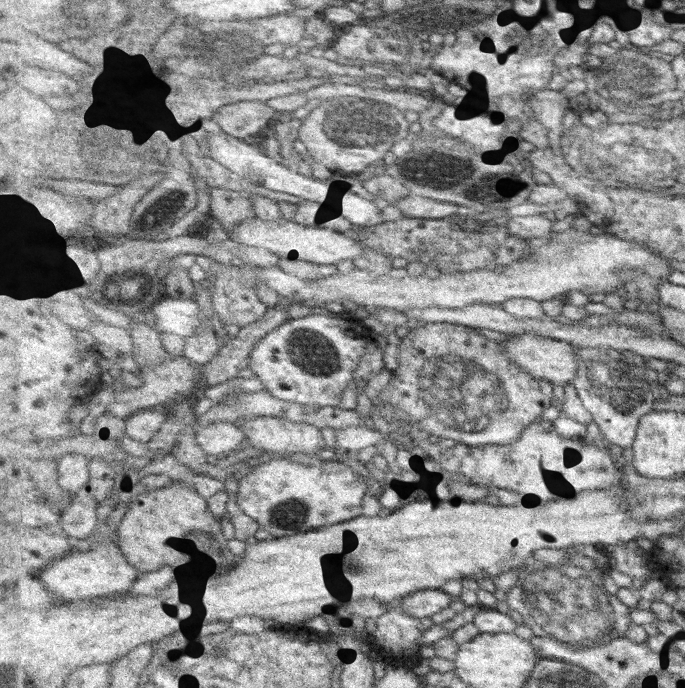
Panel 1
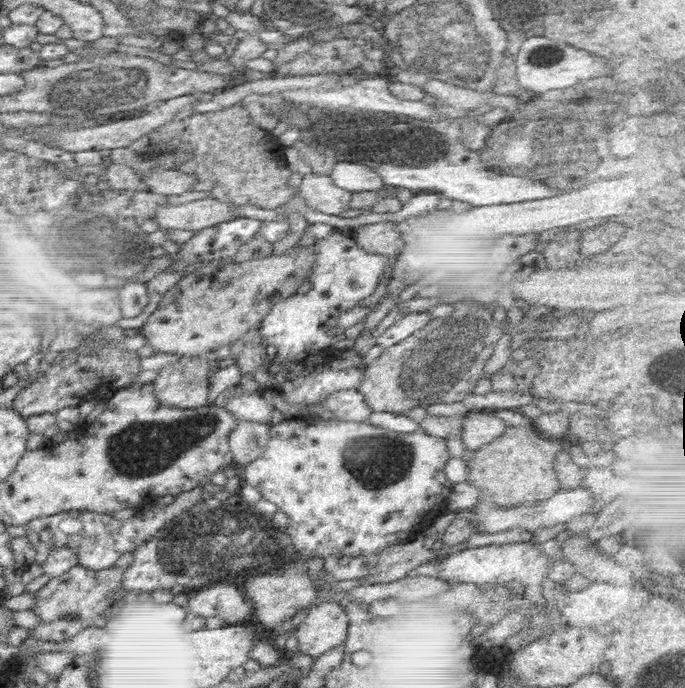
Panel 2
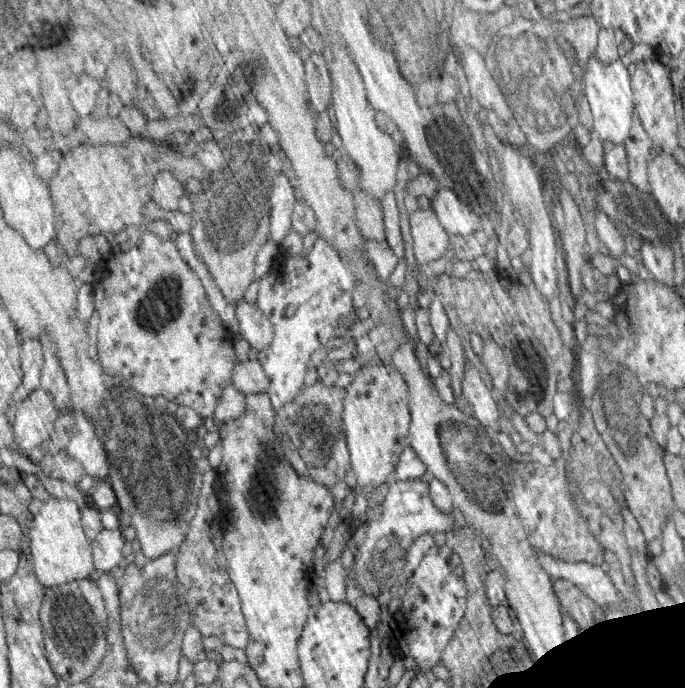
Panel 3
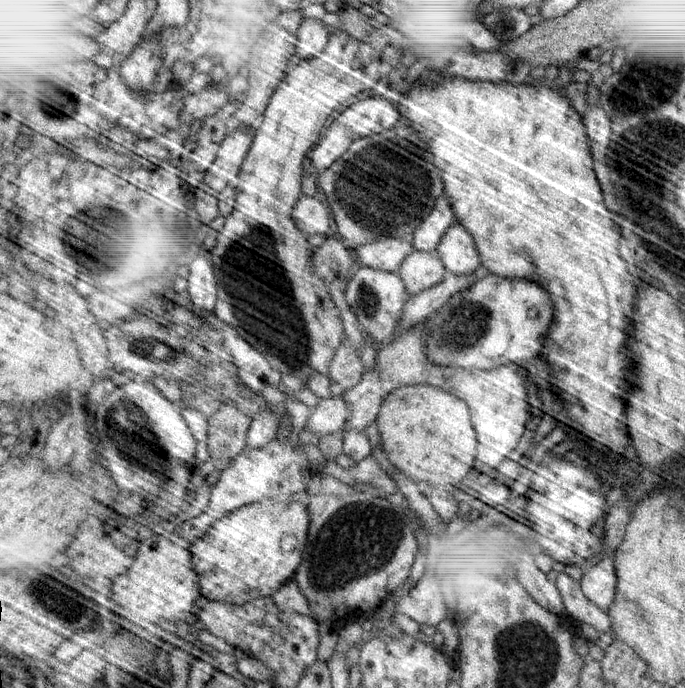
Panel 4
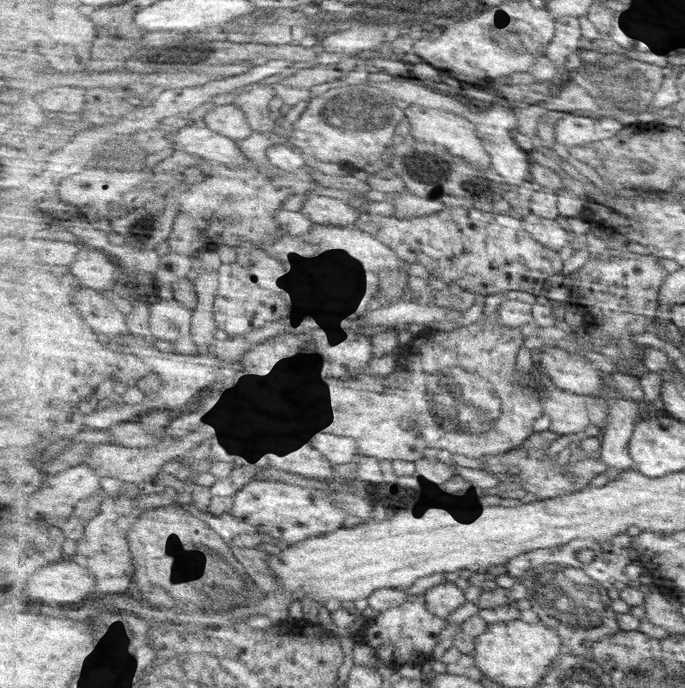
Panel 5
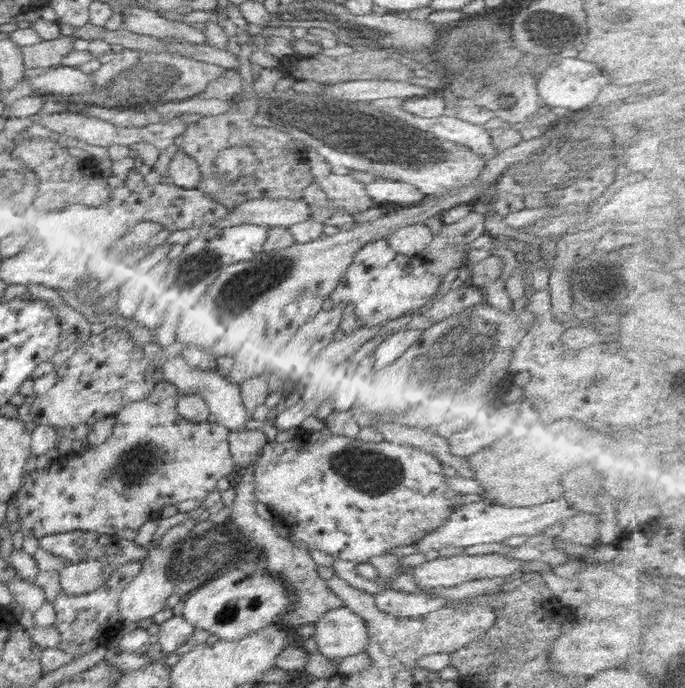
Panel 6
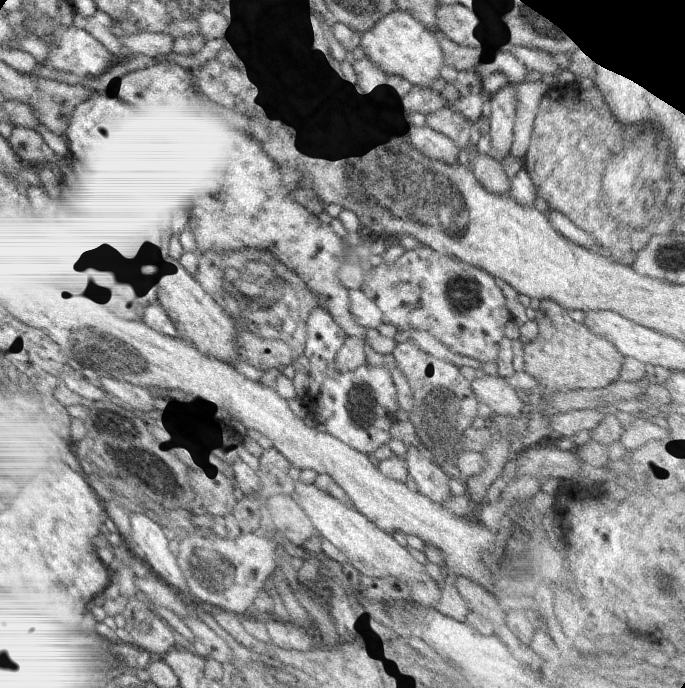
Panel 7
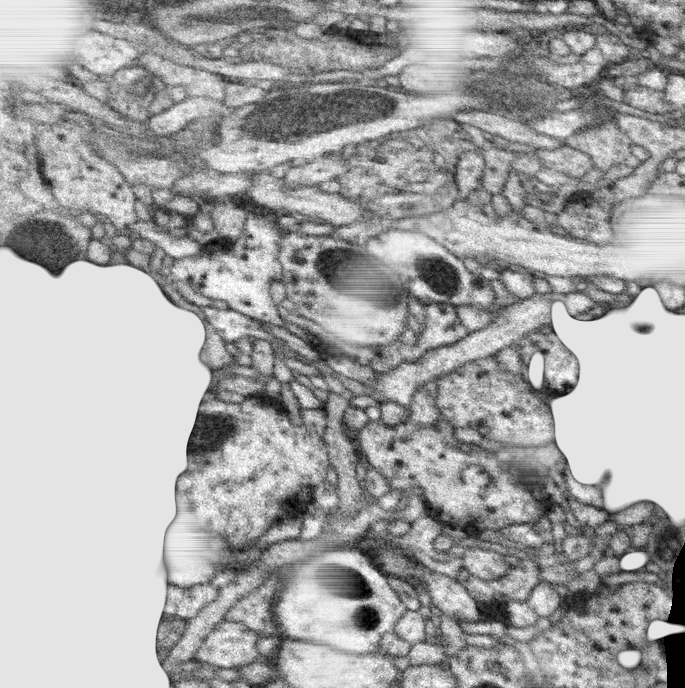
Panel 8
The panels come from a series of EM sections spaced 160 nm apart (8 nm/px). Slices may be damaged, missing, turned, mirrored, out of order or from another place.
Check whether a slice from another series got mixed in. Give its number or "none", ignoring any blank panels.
4

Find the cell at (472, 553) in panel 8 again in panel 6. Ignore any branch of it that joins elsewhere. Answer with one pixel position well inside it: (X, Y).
(78, 578)

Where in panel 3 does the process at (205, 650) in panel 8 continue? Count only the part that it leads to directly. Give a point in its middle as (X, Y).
(37, 417)

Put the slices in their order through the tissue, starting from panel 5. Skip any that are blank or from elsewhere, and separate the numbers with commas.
5, 1, 7, 3, 2, 6, 8

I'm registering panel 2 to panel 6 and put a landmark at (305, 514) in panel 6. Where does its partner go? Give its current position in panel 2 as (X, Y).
(310, 503)

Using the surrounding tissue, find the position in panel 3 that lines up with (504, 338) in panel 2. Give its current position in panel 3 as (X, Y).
(239, 126)

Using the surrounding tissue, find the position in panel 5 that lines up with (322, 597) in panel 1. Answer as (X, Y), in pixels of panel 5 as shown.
(329, 598)

